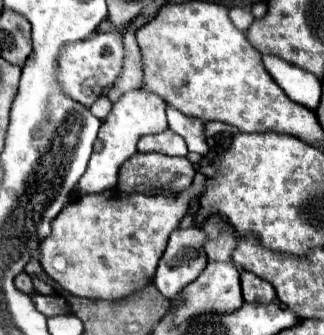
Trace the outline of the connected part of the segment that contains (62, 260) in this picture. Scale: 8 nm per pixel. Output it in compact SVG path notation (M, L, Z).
M116 188L100 194L86 194L76 204L68 204L52 222L52 234L40 244L42 268L64 290L90 300L118 300L142 290L148 282L152 282L156 264L168 244L168 236L180 226L190 202L190 190L174 196L124 194Z

